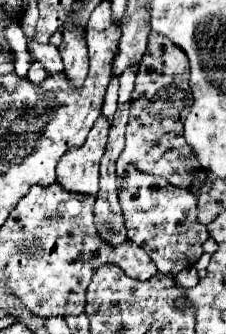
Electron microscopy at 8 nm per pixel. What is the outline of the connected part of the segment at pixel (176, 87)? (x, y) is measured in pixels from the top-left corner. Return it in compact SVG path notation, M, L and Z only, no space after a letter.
M150 34L148 50L140 62L132 94L130 122L126 126L126 146L116 162L118 184L122 184L122 178L126 178L126 166L134 166L146 174L156 174L182 188L188 188L194 182L200 166L194 158L194 150L190 150L182 134L184 118L192 106L188 78L190 66L186 52L182 52L180 46L174 46L174 42L168 38L162 38L162 34Z

